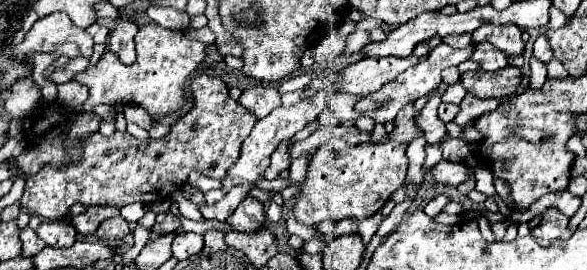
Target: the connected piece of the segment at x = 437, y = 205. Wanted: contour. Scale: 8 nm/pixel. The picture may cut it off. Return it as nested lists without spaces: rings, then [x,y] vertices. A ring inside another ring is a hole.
[[[437,196],[435,200],[431,200],[423,210],[433,218],[433,216],[437,216],[441,210],[443,210],[443,206],[449,202],[451,198],[447,198],[447,196]]]

